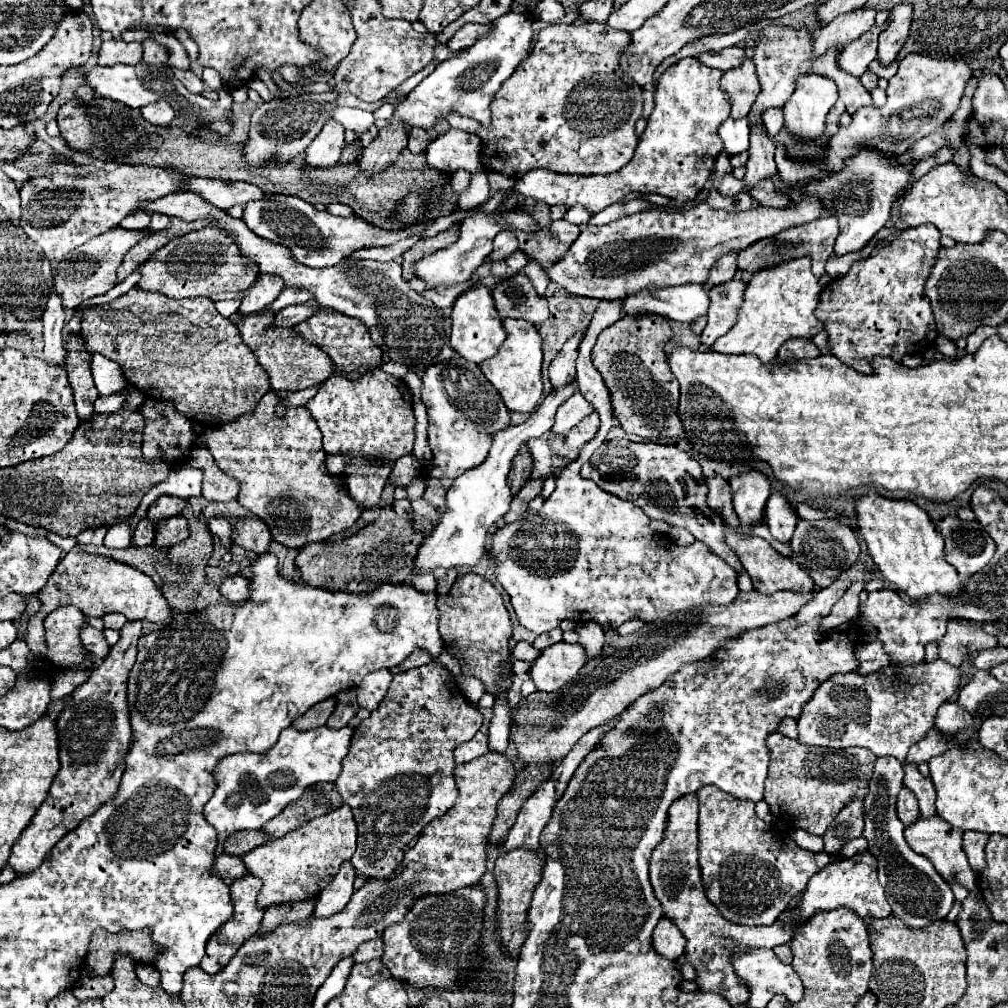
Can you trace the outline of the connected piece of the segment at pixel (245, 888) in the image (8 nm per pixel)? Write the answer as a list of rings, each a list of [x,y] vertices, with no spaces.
[[[247,875],[247,877],[241,877],[241,879],[235,879],[231,885],[231,899],[233,899],[233,907],[235,907],[235,913],[233,913],[233,919],[229,919],[229,923],[225,923],[225,927],[221,927],[221,931],[215,931],[211,937],[209,937],[209,943],[207,943],[207,953],[203,957],[203,961],[199,963],[199,967],[205,971],[205,973],[217,973],[221,971],[229,961],[231,957],[237,953],[237,949],[253,935],[259,931],[261,927],[261,919],[263,919],[263,911],[257,907],[257,895],[261,891],[261,879],[253,877],[253,875]]]

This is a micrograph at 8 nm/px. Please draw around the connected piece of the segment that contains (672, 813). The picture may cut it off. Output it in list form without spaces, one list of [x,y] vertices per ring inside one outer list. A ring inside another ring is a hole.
[[[683,795],[669,809],[669,821],[665,829],[665,839],[657,845],[651,857],[651,885],[657,899],[663,905],[663,913],[671,919],[687,939],[685,959],[697,969],[697,985],[699,991],[719,993],[731,1005],[745,1005],[749,999],[749,989],[735,975],[731,967],[731,951],[739,951],[739,947],[775,947],[791,941],[793,929],[799,925],[799,915],[795,909],[805,891],[793,895],[789,907],[777,917],[777,921],[769,927],[745,927],[733,925],[721,917],[717,907],[705,897],[705,889],[701,883],[699,869],[699,853],[697,853],[697,817],[699,817],[699,799],[697,795]]]

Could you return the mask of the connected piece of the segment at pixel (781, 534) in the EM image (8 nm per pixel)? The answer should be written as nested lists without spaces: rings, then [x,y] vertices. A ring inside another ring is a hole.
[[[773,491],[771,497],[767,499],[767,507],[765,507],[765,523],[771,531],[773,537],[777,537],[779,541],[787,543],[795,531],[799,517],[795,513],[795,509],[789,505],[789,501],[781,495],[781,491]]]

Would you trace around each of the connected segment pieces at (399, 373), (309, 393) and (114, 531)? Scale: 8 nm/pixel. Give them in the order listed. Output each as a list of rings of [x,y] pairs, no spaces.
[[[394,361],[382,363],[380,368],[387,374],[390,374],[393,377],[401,380],[403,380],[403,378],[408,373],[408,367],[405,364]]]
[[[319,383],[319,385],[313,385],[311,389],[305,389],[305,391],[297,391],[297,393],[291,393],[289,397],[285,397],[285,401],[281,401],[281,405],[277,407],[277,413],[279,415],[283,415],[291,405],[305,405],[315,393],[317,393],[317,389],[321,387],[323,383]]]
[[[127,523],[113,525],[105,535],[105,547],[131,547],[131,529]]]

